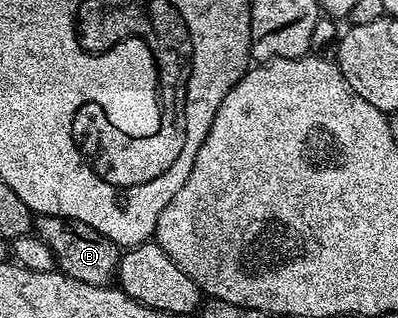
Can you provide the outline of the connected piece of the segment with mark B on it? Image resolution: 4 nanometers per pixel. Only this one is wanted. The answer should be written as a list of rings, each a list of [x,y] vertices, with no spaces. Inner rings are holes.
[[[40,215],[34,220],[33,231],[41,241],[45,241],[45,245],[49,245],[56,268],[64,275],[73,277],[73,281],[106,287],[116,278],[121,249],[105,237],[105,233],[97,233],[93,225],[85,225],[85,221],[76,219],[63,219],[59,215]]]

